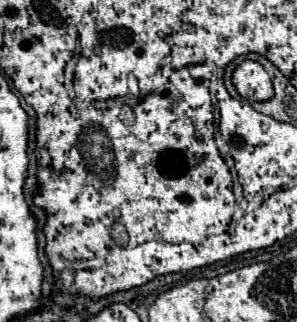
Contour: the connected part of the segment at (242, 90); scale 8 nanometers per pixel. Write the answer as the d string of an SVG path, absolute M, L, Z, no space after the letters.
M244 60L232 74L232 84L236 92L248 100L248 102L262 102L270 100L274 96L272 82L268 72L262 68L262 64L254 60Z

